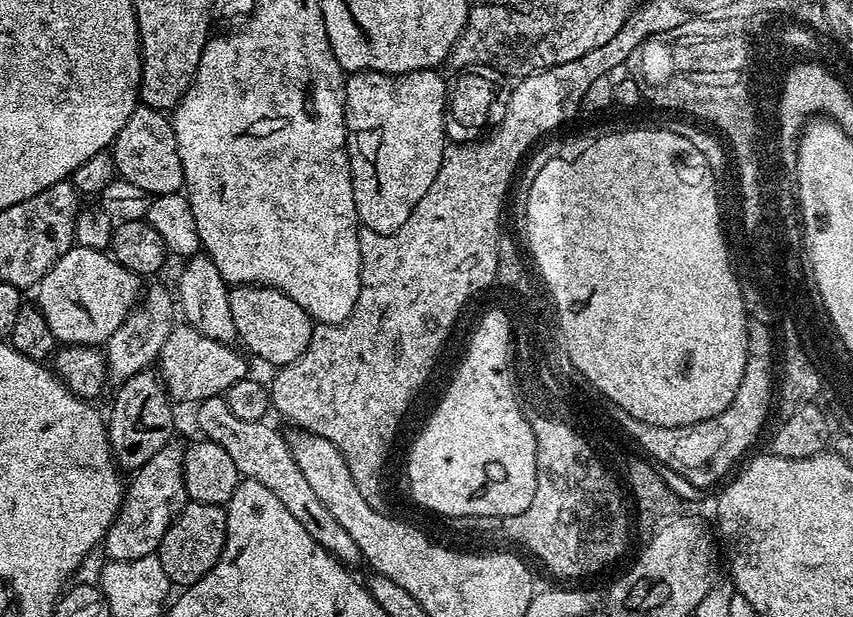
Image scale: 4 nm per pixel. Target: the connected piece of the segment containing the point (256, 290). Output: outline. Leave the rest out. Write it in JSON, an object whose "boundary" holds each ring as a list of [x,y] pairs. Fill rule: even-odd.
{"boundary":[[[258,284],[235,285],[228,297],[239,343],[253,357],[256,355],[271,366],[279,366],[294,362],[306,350],[306,346],[310,346],[314,321],[306,314],[306,310],[302,310],[302,306],[298,306],[298,302],[294,302],[294,298],[276,288],[262,288]]]}

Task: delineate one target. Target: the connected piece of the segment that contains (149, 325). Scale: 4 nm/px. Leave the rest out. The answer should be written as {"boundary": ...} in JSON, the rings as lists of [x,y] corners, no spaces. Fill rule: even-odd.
{"boundary":[[[152,288],[143,293],[142,299],[132,309],[122,326],[110,334],[106,343],[107,375],[116,382],[130,379],[132,375],[145,371],[149,366],[155,365],[159,358],[162,344],[172,333],[174,319],[174,296],[171,291],[164,288]]]}

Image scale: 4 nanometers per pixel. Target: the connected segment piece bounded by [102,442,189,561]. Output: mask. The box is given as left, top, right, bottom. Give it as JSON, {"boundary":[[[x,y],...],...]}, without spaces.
{"boundary":[[[169,442],[134,472],[131,477],[133,480],[130,480],[126,488],[120,515],[116,517],[112,529],[104,535],[102,541],[102,552],[104,548],[109,561],[137,560],[157,551],[166,530],[174,522],[176,515],[184,509],[185,504],[189,503],[183,474],[182,448],[176,442]]]}

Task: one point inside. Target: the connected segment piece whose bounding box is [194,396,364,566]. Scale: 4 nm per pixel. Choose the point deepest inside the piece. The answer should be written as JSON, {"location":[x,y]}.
{"location":[262,454]}

